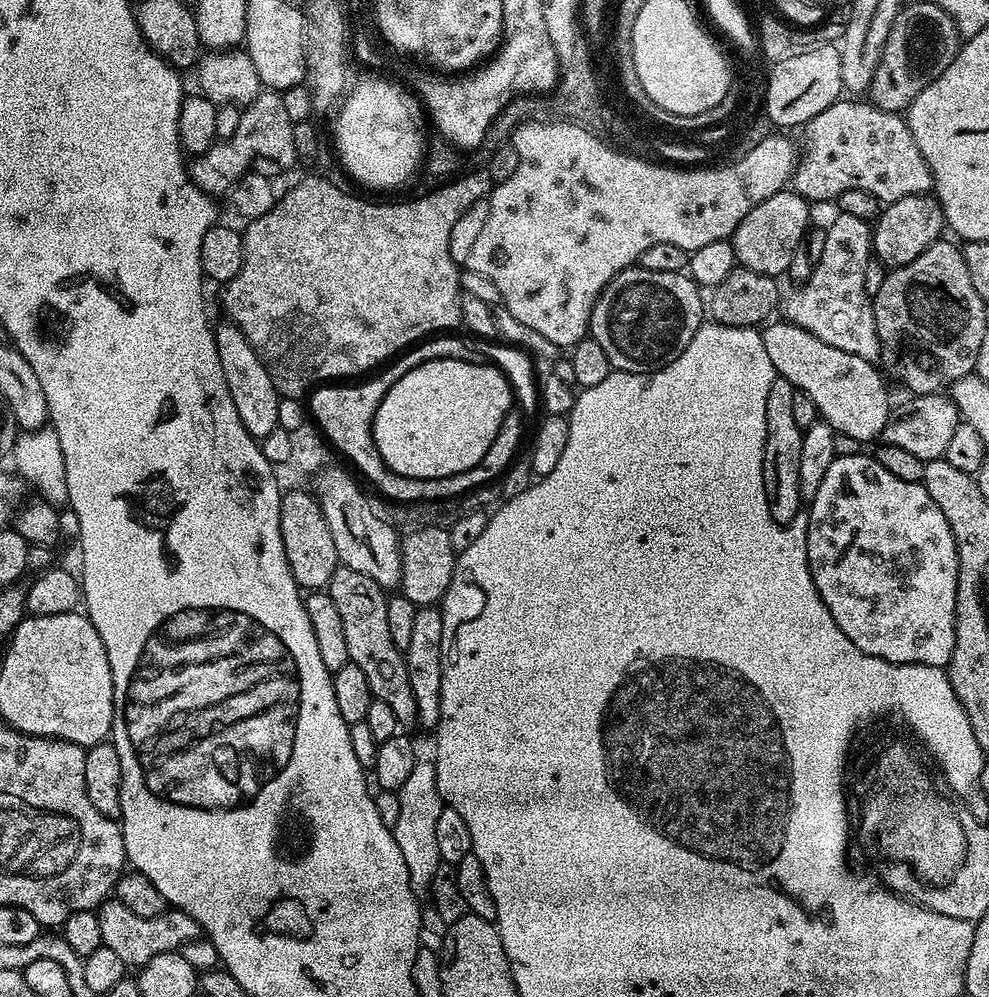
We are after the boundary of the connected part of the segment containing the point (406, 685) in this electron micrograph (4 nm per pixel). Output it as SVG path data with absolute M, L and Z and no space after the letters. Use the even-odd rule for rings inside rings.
M337 566L326 591L330 598L334 598L334 606L338 606L338 615L342 617L349 661L356 664L362 674L366 674L366 682L370 682L373 697L386 702L386 706L394 710L394 718L398 718L400 725L414 723L418 705L414 690L410 690L410 674L406 674L404 653L394 646L394 638L390 638L390 625L386 619L388 596L385 589L374 582L374 578L358 574L358 570Z

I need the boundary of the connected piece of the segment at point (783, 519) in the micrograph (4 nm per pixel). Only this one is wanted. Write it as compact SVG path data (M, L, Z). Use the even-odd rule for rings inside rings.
M777 378L766 394L766 446L764 447L764 485L766 502L776 524L785 526L793 523L802 507L798 462L802 455L804 429L794 422L794 394L796 389L789 380Z

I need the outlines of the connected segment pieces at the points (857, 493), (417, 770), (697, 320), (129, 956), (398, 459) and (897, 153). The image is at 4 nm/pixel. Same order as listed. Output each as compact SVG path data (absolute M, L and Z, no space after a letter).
M861 454L858 456L837 456L834 462L830 462L830 470L826 470L826 478L822 478L822 486L818 486L818 494L814 494L814 498L810 502L812 508L806 517L808 526L808 569L812 575L814 586L818 590L818 594L822 598L822 602L826 606L826 610L830 610L830 614L834 618L834 622L838 626L838 630L842 630L842 634L846 634L846 638L850 638L850 642L854 642L854 646L858 646L858 650L862 650L867 656L874 658L882 658L891 664L925 664L926 666L934 666L935 668L947 669L950 658L954 654L954 638L956 637L956 583L958 582L958 550L956 549L956 539L950 530L950 526L946 522L946 517L942 514L942 510L938 510L938 506L934 506L934 498L930 498L930 494L926 494L923 483L915 484L914 482L902 482L902 478L894 478L894 474L883 468L875 458L871 455Z
M421 759L410 770L410 778L400 787L398 802L398 822L392 828L394 838L398 842L398 850L402 850L402 862L406 862L406 870L410 874L412 888L418 894L431 893L434 874L442 863L438 854L438 814L446 807L438 790L436 766L431 759Z
M639 266L622 270L596 299L591 339L602 346L615 371L656 372L674 362L705 323L706 300L700 295L700 285L684 272L658 274Z
M115 898L101 904L98 915L103 947L114 950L124 965L133 970L143 968L146 962L150 962L150 958L158 954L177 951L186 942L197 939L202 932L199 922L185 912L169 910L163 916L141 918L139 914L134 914L134 910L126 910L126 906L122 906L122 902Z
M470 361L422 362L390 386L372 419L376 449L390 470L429 480L465 472L482 462L514 401L512 387L497 368Z
M841 98L836 103L826 106L826 110L822 110L822 114L818 114L810 121L809 124L803 129L804 132L804 148L802 144L802 155L799 157L796 170L792 173L790 181L791 187L809 202L815 202L815 200L832 200L835 201L846 190L866 190L872 192L874 198L881 202L891 202L898 198L906 198L907 196L923 196L933 191L932 186L932 171L930 166L926 162L926 158L922 158L922 154L918 150L918 146L914 142L914 138L910 134L908 129L907 119L903 115L895 112L887 112L881 108L876 107L871 102L865 102L865 104L855 104L855 99Z

